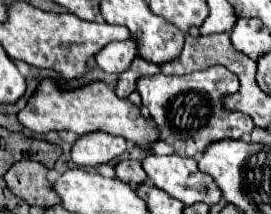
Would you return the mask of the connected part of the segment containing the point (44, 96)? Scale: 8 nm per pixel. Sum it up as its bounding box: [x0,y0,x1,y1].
[17,80,161,150]

